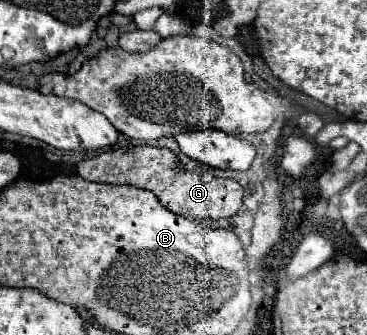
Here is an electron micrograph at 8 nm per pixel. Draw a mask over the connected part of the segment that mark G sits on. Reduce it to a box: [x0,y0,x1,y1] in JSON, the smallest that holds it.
[76,145,244,221]

